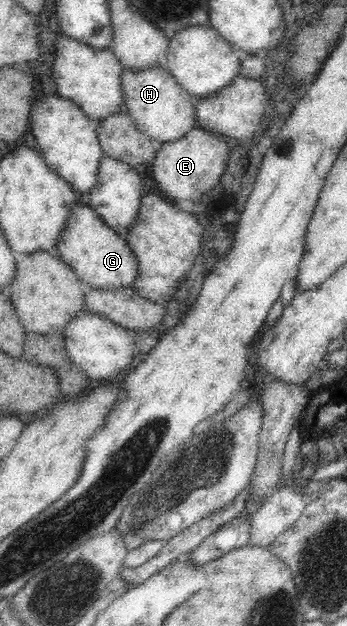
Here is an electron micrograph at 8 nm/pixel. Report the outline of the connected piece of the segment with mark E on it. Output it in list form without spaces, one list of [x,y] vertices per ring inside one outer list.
[[[195,127],[181,139],[162,144],[152,161],[153,179],[167,197],[176,202],[187,199],[195,205],[203,195],[219,185],[226,171],[231,148],[232,144],[227,139]]]

